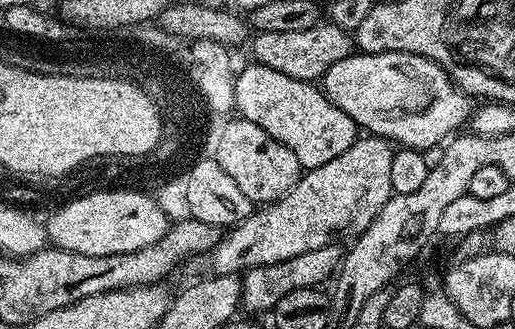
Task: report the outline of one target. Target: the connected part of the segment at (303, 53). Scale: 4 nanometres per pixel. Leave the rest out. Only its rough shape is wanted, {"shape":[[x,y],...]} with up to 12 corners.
{"shape":[[317,24],[255,33],[253,61],[317,83],[352,53],[351,35]]}

